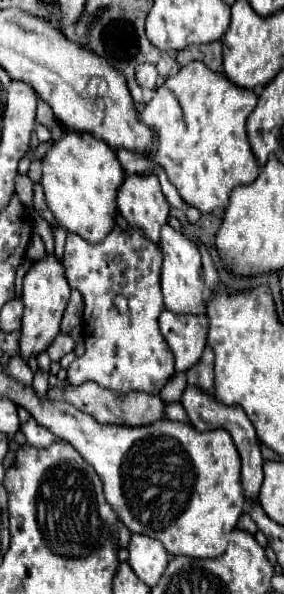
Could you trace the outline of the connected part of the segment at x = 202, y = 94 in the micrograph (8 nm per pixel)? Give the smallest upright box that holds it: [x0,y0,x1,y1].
[148,61,260,213]

